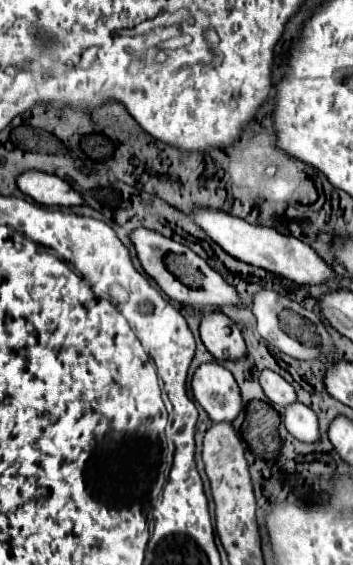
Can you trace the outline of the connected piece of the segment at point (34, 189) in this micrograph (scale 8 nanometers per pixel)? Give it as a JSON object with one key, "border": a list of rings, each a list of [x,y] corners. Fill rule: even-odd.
{"border":[[[29,170],[17,178],[17,186],[27,196],[35,194],[33,200],[43,206],[81,206],[83,204],[83,198],[69,186],[69,182],[45,172]]]}

